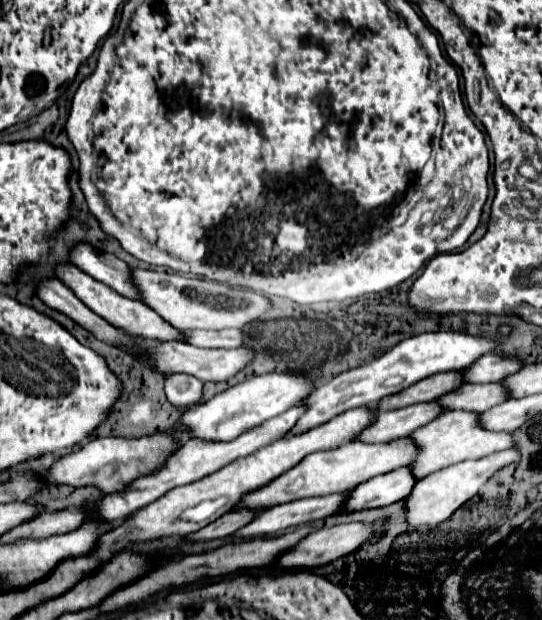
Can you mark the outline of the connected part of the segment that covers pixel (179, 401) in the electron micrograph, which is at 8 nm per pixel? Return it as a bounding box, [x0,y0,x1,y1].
[166,374,204,410]

